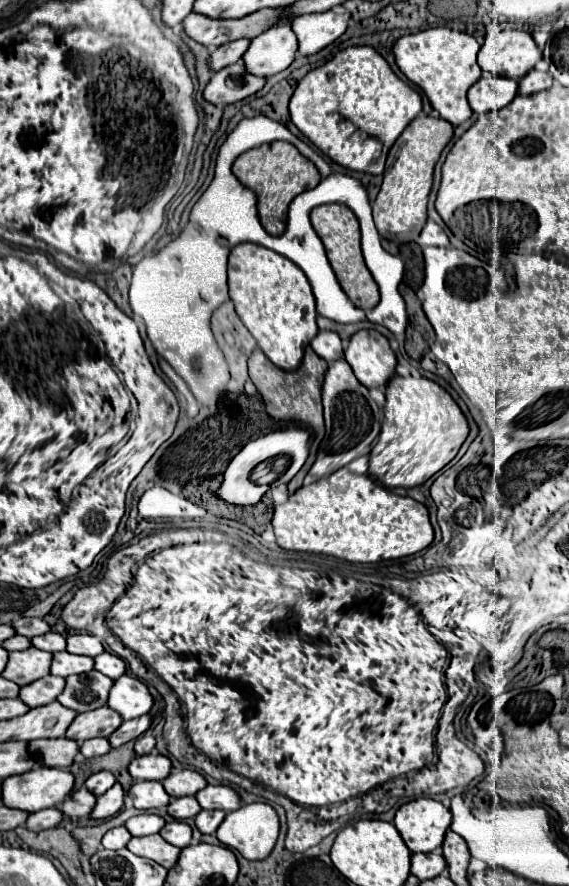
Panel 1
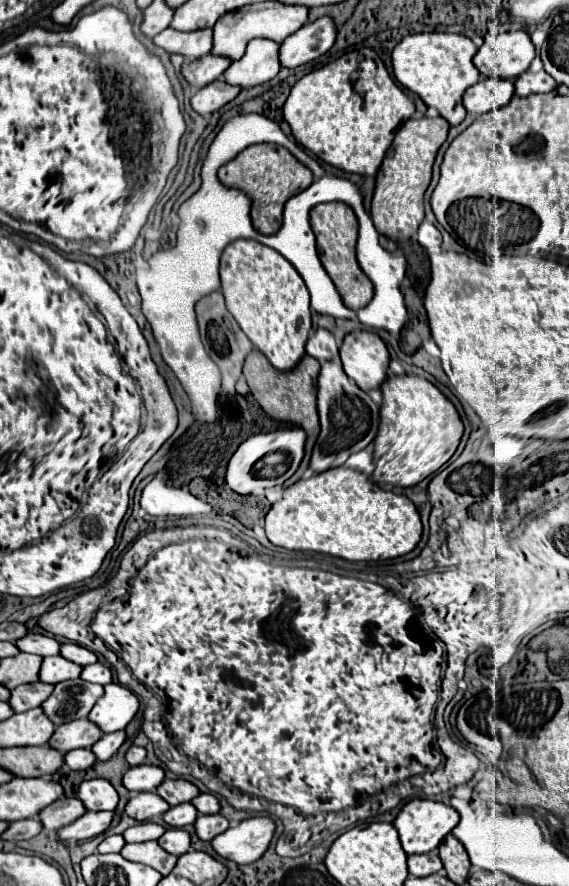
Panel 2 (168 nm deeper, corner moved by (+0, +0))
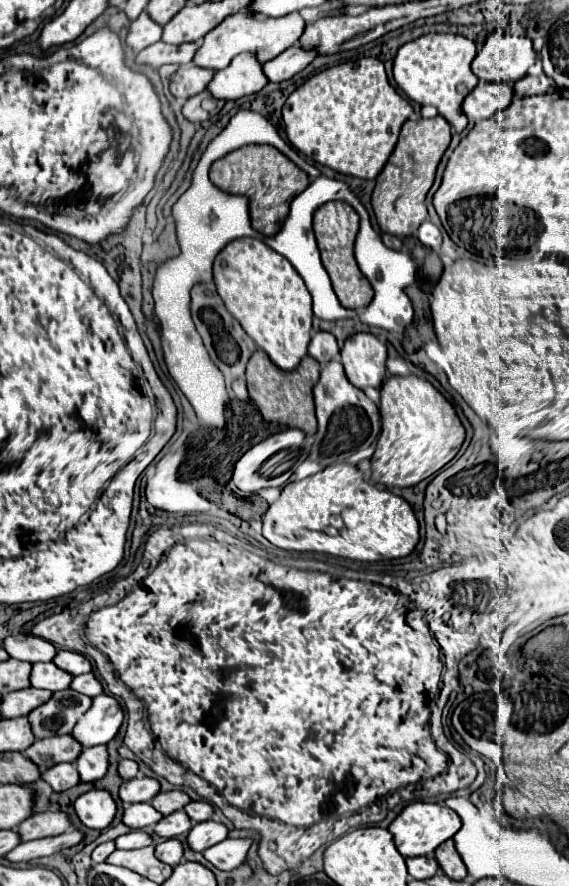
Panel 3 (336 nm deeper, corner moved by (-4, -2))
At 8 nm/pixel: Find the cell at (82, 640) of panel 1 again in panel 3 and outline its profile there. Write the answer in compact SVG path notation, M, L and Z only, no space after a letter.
M63 649L55 655L53 663L55 663L59 669L63 669L63 671L67 671L67 673L71 673L71 675L83 675L83 673L89 673L89 671L91 671L91 663L87 661L87 657L79 655L79 653L63 651Z

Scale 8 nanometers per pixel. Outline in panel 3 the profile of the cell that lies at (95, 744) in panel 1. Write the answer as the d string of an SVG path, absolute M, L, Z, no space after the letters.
M59 763L53 765L51 769L47 769L41 777L43 781L47 781L53 791L65 791L71 789L79 783L79 775L75 773L75 763Z

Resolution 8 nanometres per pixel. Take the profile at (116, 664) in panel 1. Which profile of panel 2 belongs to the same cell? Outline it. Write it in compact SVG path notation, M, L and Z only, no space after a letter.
M95 663L95 665L87 665L83 667L81 675L79 675L83 681L87 683L95 683L95 685L107 685L111 683L111 669L101 665L101 663Z

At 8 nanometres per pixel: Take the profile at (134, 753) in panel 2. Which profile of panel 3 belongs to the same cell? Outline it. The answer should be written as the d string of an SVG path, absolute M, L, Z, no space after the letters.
M121 759L119 761L119 775L123 779L133 779L139 775L139 765L137 761L131 761L131 759Z

